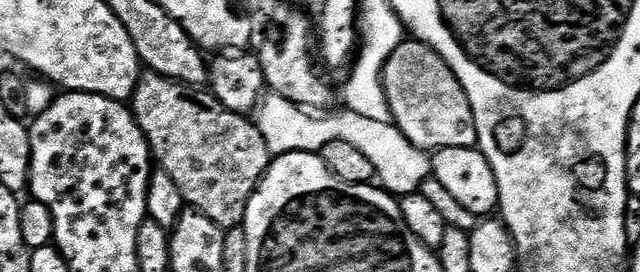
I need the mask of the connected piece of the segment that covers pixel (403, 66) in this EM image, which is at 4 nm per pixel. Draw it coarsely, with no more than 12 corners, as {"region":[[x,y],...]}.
{"region":[[430,45],[386,64],[396,127],[425,150],[477,147],[470,98]]}

